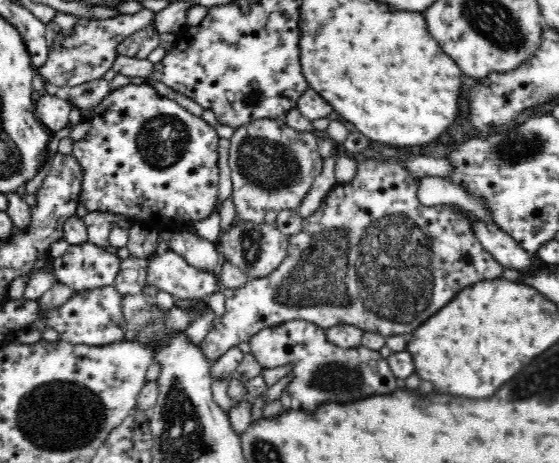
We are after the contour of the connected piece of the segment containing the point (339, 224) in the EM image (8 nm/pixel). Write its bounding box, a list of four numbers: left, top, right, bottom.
[199,157,506,362]

